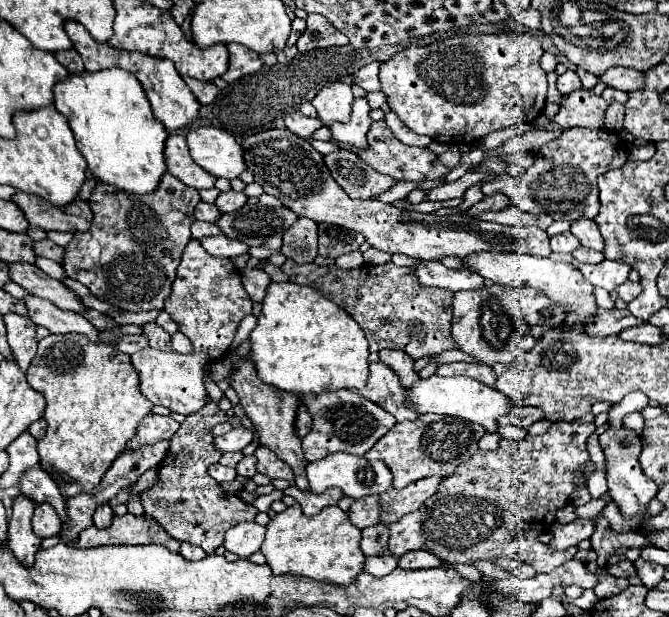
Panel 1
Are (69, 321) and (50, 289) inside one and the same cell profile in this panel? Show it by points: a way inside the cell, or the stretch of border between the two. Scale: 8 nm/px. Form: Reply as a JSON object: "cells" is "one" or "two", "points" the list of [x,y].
{"cells":"two","points":[[28,293],[52,302],[61,310],[81,313]]}

